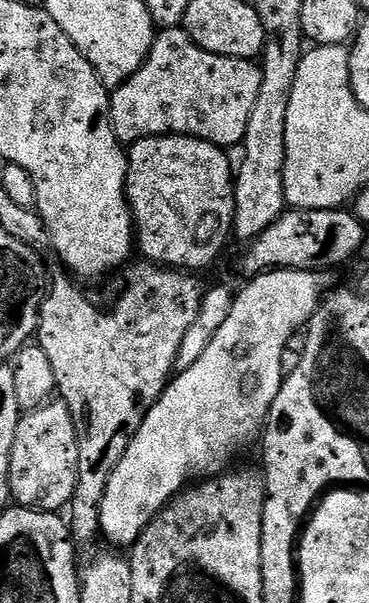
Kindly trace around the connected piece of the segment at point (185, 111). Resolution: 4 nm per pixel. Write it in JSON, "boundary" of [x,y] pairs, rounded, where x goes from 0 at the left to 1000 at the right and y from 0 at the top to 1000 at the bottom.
{"boundary":[[[493,46],[434,50],[420,58],[401,96],[385,109],[325,144],[301,151],[309,226],[331,239],[355,239],[388,229],[428,226],[431,222],[512,222],[518,229],[545,229],[599,245],[621,245],[618,242],[648,244],[667,226],[667,206],[678,206],[678,186],[688,186],[688,166],[699,166],[699,146],[710,146],[710,119],[686,98],[626,96],[623,93],[591,93],[580,86],[558,86],[547,80],[537,80],[537,73],[526,73],[526,66],[515,66],[515,60]]]}

